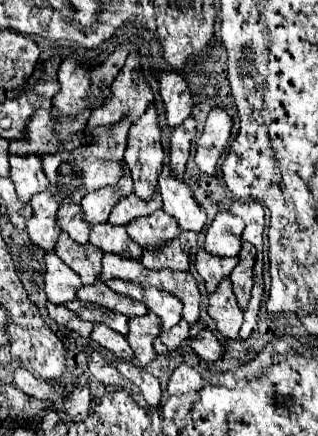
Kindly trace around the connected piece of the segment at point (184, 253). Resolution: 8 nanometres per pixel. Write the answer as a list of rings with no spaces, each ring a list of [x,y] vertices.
[[[182,231],[178,239],[170,241],[162,251],[144,251],[142,265],[152,271],[172,269],[172,271],[188,271],[190,267],[190,251],[196,245],[198,233]]]

